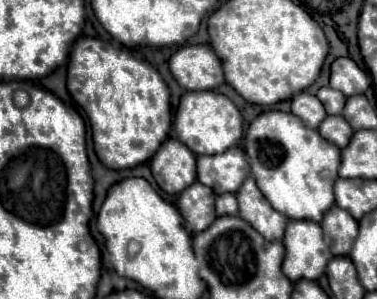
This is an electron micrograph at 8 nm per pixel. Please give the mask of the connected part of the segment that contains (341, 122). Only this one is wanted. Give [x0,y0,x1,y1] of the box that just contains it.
[319,115,353,149]

